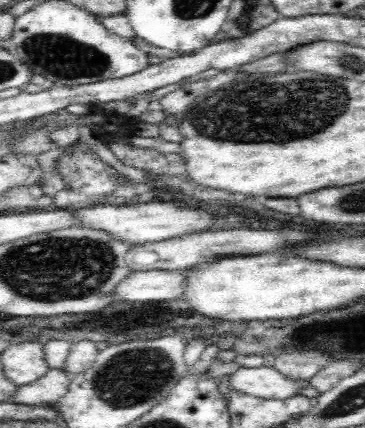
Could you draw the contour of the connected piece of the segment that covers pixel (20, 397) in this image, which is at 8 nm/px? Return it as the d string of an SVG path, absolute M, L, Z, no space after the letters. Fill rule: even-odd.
M50 369L42 378L18 388L14 402L26 406L47 406L66 396L73 377L64 369Z

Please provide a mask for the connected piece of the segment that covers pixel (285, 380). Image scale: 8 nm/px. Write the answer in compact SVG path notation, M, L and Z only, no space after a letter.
M240 367L230 375L230 385L261 399L286 400L310 386L309 380L292 379L274 367Z

